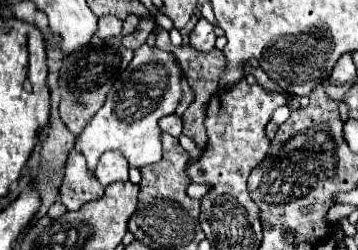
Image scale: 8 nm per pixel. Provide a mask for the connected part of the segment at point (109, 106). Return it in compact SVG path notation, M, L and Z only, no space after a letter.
M149 45L137 49L129 67L111 87L105 105L77 137L75 151L87 159L89 173L95 175L97 161L105 151L123 153L123 157L129 161L129 167L137 169L161 161L161 129L157 121L165 115L171 115L181 97L181 69L173 55Z

